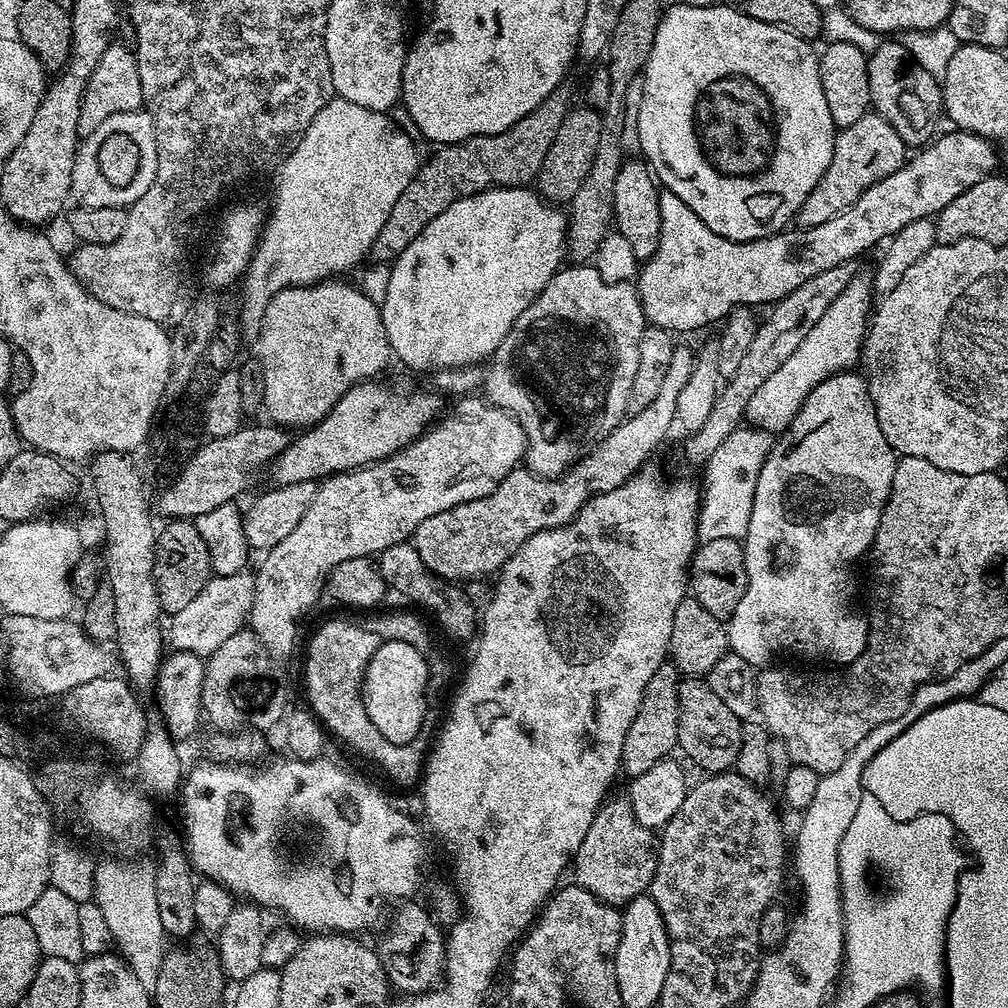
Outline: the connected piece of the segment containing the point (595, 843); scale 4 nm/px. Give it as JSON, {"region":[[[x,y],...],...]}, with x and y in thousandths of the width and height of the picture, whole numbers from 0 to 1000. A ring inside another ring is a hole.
{"region":[[[622,793],[606,794],[596,798],[589,815],[585,815],[585,823],[581,823],[581,831],[577,831],[577,839],[573,839],[569,873],[597,896],[618,899],[646,882],[655,846],[652,826],[629,812]]]}

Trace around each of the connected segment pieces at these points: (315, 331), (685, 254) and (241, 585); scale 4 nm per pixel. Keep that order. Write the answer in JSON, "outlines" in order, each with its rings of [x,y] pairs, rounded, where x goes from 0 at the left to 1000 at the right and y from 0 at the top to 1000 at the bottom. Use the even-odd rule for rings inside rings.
{"outlines":[[[[326,276],[318,281],[282,287],[278,291],[272,292],[271,298],[264,304],[262,315],[256,326],[258,338],[254,341],[255,347],[258,348],[256,356],[264,375],[261,408],[263,410],[266,409],[265,416],[269,420],[283,427],[291,427],[290,425],[294,425],[293,427],[305,427],[309,425],[311,421],[321,416],[321,412],[337,398],[339,391],[343,391],[343,387],[347,387],[352,381],[359,381],[376,374],[373,372],[384,363],[385,357],[388,358],[390,356],[389,344],[383,335],[383,323],[377,314],[376,305],[371,300],[367,300],[367,296],[363,296],[363,292],[359,292],[352,281],[340,282],[339,278],[337,276]]],[[[943,129],[936,135],[930,134],[920,145],[898,158],[897,164],[883,177],[875,177],[875,181],[867,181],[847,204],[840,206],[835,212],[823,216],[823,220],[815,220],[815,224],[803,226],[791,225],[790,230],[779,228],[769,230],[766,234],[752,236],[744,240],[732,240],[724,236],[716,236],[677,200],[669,191],[662,188],[655,192],[655,235],[653,248],[644,258],[638,259],[637,265],[629,279],[629,285],[635,294],[635,303],[639,309],[639,316],[644,322],[659,325],[662,329],[687,329],[689,325],[698,325],[701,321],[713,322],[718,314],[723,313],[729,306],[739,304],[765,304],[771,298],[780,296],[784,288],[792,288],[796,280],[808,276],[808,272],[815,272],[815,268],[824,268],[840,258],[853,256],[856,250],[864,248],[868,242],[876,243],[882,236],[889,234],[895,224],[903,224],[903,220],[911,220],[929,215],[950,192],[958,192],[962,185],[974,181],[974,177],[985,174],[989,170],[989,144],[977,135],[965,131]]],[[[243,565],[227,571],[211,570],[209,575],[200,581],[200,589],[176,607],[170,608],[171,620],[166,620],[165,631],[170,642],[177,647],[188,647],[199,653],[205,653],[229,633],[236,629],[247,618],[252,597],[253,570]],[[172,639],[172,640],[171,640]]]]}

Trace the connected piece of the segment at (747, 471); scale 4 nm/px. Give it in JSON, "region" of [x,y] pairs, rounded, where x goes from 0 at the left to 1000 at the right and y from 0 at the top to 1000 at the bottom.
{"region":[[[735,423],[727,427],[724,435],[708,446],[708,450],[697,461],[698,480],[694,489],[694,509],[692,510],[692,526],[690,535],[694,540],[708,538],[708,534],[728,534],[737,537],[740,526],[744,526],[744,506],[748,502],[748,482],[752,482],[752,470],[756,470],[756,462],[764,450],[768,433],[765,429],[758,429],[755,425]]]}

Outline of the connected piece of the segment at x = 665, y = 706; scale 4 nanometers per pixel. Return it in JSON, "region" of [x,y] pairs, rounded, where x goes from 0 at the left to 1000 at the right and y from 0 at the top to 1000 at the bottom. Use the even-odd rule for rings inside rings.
{"region":[[[661,657],[653,665],[649,665],[649,673],[641,677],[641,685],[637,688],[637,696],[633,700],[633,708],[629,708],[629,716],[625,716],[625,724],[621,724],[621,736],[617,736],[615,761],[620,771],[626,772],[645,764],[649,756],[664,753],[665,748],[673,742],[673,681],[677,671],[670,660]]]}

